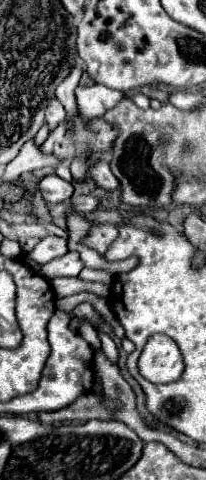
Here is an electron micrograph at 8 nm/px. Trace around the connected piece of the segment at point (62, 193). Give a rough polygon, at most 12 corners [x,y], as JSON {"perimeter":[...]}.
{"perimeter":[[58,175],[40,179],[38,189],[46,203],[72,197],[72,183]]}

